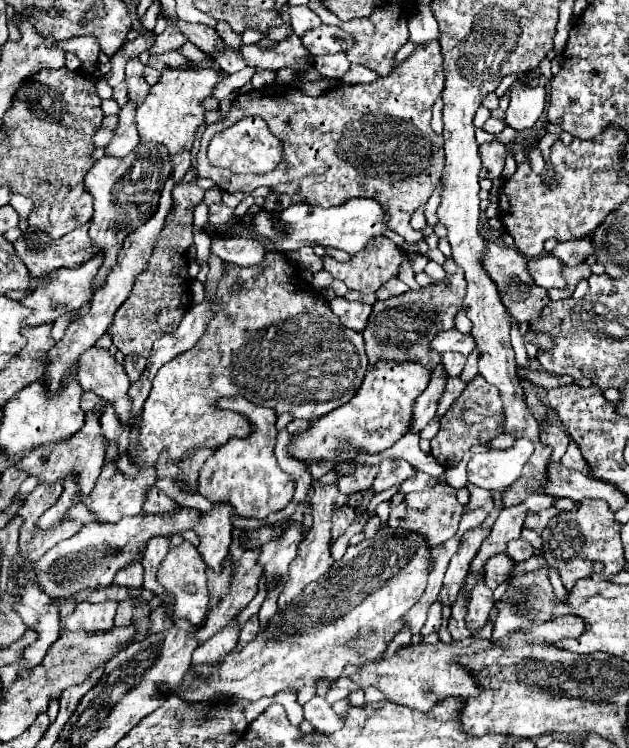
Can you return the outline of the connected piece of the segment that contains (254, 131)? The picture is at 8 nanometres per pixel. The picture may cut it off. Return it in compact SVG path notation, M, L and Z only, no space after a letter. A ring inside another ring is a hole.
M246 117L234 123L232 127L216 133L208 145L208 161L214 167L224 167L230 169L236 175L246 175L246 173L256 173L264 175L276 169L276 165L282 159L282 143L272 135L268 129L266 121L260 117ZM226 139L226 141L222 141Z

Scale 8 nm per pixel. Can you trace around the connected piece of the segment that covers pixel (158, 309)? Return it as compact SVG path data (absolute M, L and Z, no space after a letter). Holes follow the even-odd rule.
M196 181L174 185L174 191L172 191L174 207L168 213L166 223L156 239L150 263L136 277L130 297L122 303L107 329L113 345L124 355L150 357L150 351L152 351L150 343L154 343L166 333L174 333L182 317L186 315L186 309L190 307L190 275L188 275L186 251L192 245L192 213L194 213L194 207L202 201L202 197L204 197L204 191L196 185ZM180 283L182 283L182 293L180 293Z

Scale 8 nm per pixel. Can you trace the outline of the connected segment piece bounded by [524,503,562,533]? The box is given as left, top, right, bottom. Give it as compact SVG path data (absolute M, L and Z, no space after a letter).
M552 503L548 509L542 509L542 511L528 511L526 513L526 519L524 519L524 527L526 529L532 529L532 531L536 531L536 533L540 533L546 525L548 525L548 521L552 519L552 517L556 517L556 515L560 515L562 513L562 509L558 509L556 507L556 503Z

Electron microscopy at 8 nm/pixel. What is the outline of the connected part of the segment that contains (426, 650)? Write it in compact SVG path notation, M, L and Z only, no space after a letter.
M468 637L460 643L450 643L450 645L412 645L408 649L402 649L398 655L386 659L386 661L378 661L378 663L366 663L354 677L352 681L358 683L358 687L368 687L374 685L376 689L380 689L388 701L418 709L418 711L430 711L434 705L438 705L440 701L448 699L448 697L476 697L478 693L482 693L482 687L476 683L472 671L460 663L456 663L456 659L460 659L462 655L476 655L480 651L492 649L492 639L474 639Z

